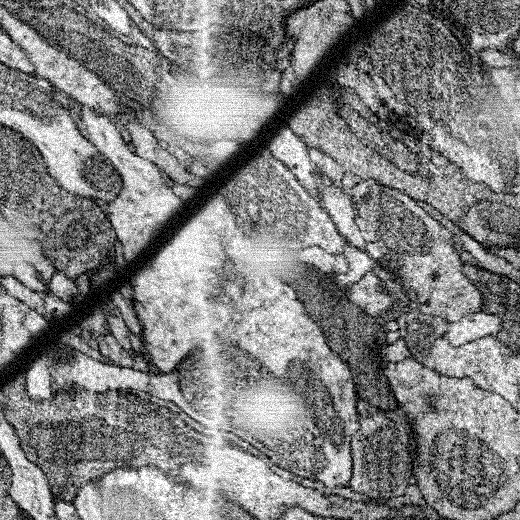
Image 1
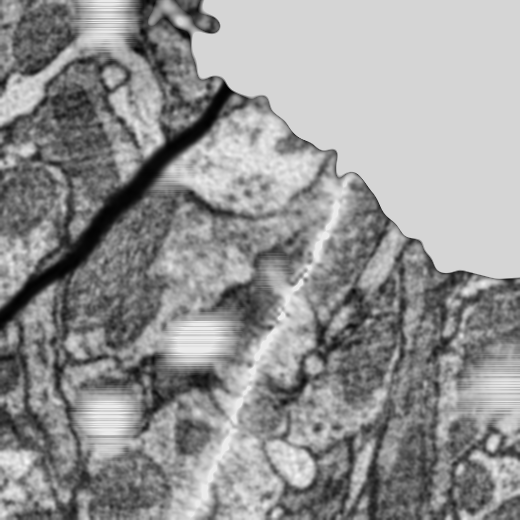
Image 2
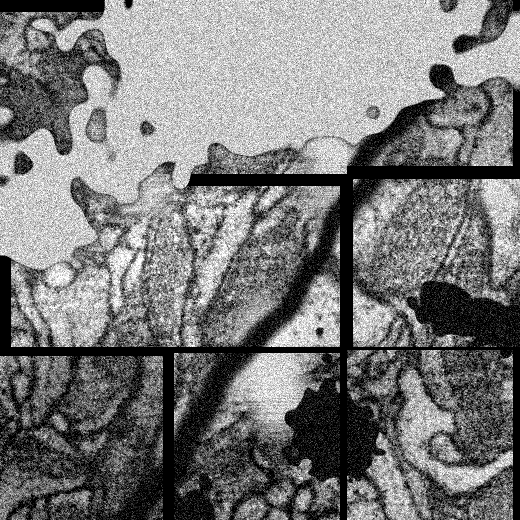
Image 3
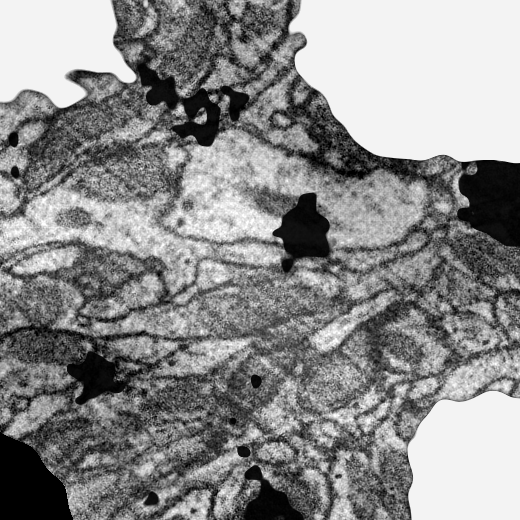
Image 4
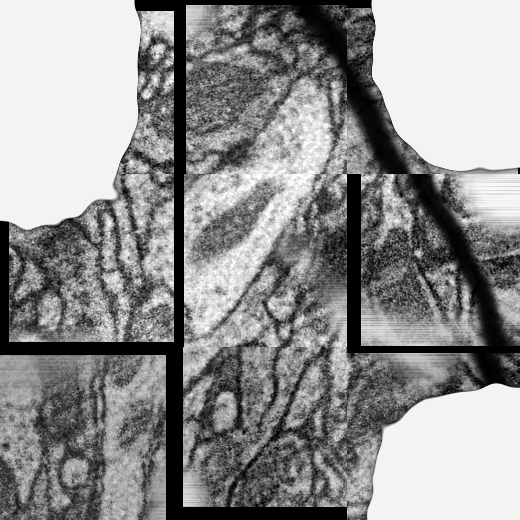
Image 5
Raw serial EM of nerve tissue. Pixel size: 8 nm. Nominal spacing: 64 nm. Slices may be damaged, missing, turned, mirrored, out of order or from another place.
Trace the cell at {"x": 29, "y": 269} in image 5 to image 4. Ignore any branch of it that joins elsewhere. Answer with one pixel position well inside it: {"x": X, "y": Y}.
{"x": 129, "y": 53}

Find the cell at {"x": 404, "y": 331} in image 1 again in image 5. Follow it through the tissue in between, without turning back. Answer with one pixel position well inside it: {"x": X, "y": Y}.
{"x": 266, "y": 500}

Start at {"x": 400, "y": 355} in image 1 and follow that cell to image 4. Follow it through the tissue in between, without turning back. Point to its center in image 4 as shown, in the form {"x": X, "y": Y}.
{"x": 149, "y": 289}

